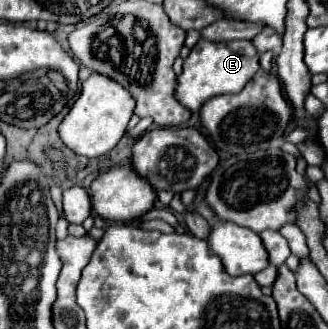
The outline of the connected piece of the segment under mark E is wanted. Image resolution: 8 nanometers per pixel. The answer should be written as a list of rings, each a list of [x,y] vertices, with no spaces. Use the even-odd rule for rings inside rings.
[[[200,38],[184,60],[180,76],[176,76],[176,100],[190,112],[198,112],[200,106],[214,96],[238,94],[258,68],[258,52],[250,40],[210,42]]]

